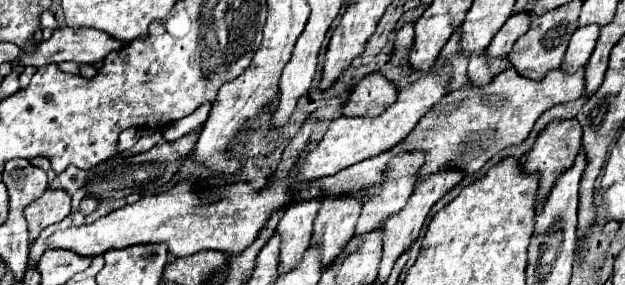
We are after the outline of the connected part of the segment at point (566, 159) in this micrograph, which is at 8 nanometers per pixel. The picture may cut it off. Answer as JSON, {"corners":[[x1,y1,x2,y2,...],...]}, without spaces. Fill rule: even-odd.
{"corners":[[575,119,553,121,547,125,547,129,541,131,535,147,525,157,525,163,523,163,525,173,537,173,539,175,539,191,537,191,537,199,535,199,537,207,549,197,549,191,551,191,553,183,557,181,557,175,561,175,561,171,567,171,573,165,577,151,581,151,581,125,579,125,579,121,575,121]]}

